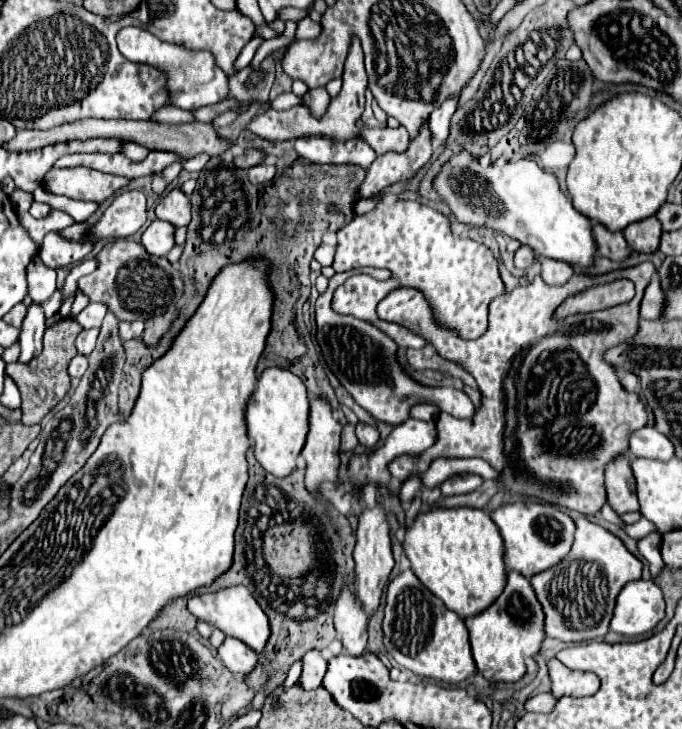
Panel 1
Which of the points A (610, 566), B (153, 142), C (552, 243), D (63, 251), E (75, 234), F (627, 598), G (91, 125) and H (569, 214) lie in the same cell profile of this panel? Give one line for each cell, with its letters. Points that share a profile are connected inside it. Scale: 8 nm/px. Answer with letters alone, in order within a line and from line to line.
A
B G
C H
D
E
F

